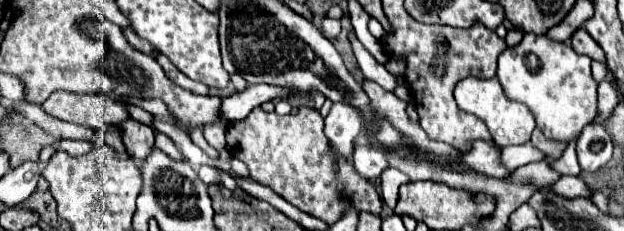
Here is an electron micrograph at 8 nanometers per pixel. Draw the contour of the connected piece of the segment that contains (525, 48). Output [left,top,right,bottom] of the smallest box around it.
[497,34,597,140]

